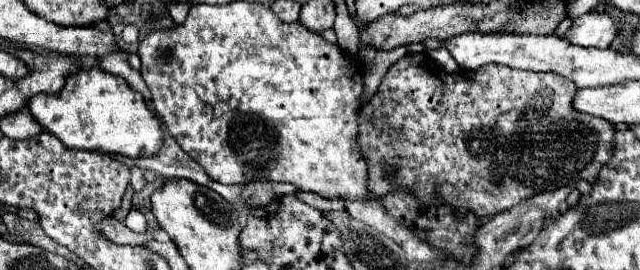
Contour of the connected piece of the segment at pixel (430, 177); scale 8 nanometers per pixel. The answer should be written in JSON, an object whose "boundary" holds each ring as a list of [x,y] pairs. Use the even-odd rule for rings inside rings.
{"boundary":[[[425,52],[421,54],[405,54],[403,58],[399,58],[395,64],[391,64],[391,68],[387,70],[385,78],[381,80],[377,92],[373,94],[373,98],[363,106],[361,114],[359,114],[359,152],[363,154],[363,160],[367,162],[367,190],[371,192],[371,196],[381,196],[385,192],[389,192],[389,184],[383,180],[383,164],[393,164],[399,174],[397,174],[397,184],[401,188],[413,190],[423,202],[433,200],[433,194],[439,192],[447,202],[451,202],[453,206],[459,206],[461,212],[471,208],[479,218],[485,216],[495,216],[499,212],[505,212],[509,208],[513,208],[515,204],[519,204],[523,198],[531,198],[539,192],[547,192],[547,190],[557,190],[561,186],[573,186],[579,180],[587,180],[593,182],[597,180],[601,168],[611,160],[613,156],[613,140],[615,140],[615,126],[603,118],[595,118],[589,114],[581,114],[573,108],[573,96],[577,94],[577,86],[571,80],[565,80],[563,76],[557,76],[553,72],[541,74],[541,72],[525,72],[525,70],[513,70],[509,66],[501,66],[501,64],[487,64],[481,66],[477,70],[471,72],[471,76],[463,76],[461,72],[457,74],[449,74],[443,68],[439,68]]]}

